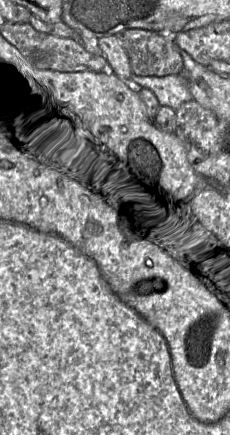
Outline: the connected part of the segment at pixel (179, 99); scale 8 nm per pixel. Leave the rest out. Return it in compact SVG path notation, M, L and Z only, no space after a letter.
M184 74L164 77L132 76L129 84L136 89L147 88L157 97L161 106L174 110L193 100L189 89L189 79Z

